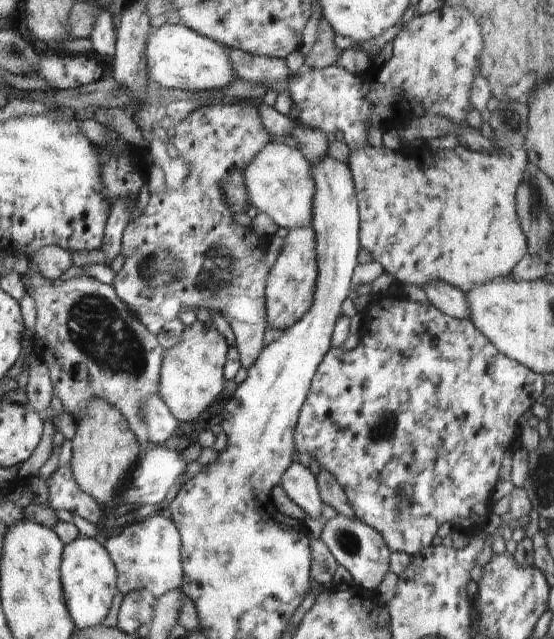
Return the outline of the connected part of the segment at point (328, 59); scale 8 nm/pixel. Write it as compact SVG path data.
M321 18L317 30L317 40L309 54L304 56L307 67L323 69L336 63L341 50L337 49L334 44L335 33L331 24Z

